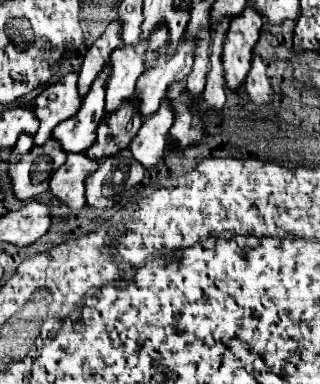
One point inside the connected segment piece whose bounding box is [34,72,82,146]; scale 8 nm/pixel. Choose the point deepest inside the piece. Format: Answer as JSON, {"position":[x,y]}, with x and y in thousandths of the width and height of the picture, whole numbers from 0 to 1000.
{"position":[191,260]}

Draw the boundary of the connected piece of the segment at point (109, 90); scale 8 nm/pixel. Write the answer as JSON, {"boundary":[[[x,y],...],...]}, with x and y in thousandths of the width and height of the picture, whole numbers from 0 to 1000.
{"boundary":[[[503,57],[472,86],[466,120],[463,104],[444,104],[438,120],[400,120],[350,135],[350,188],[331,214],[331,297],[350,297],[350,286],[369,286],[388,266],[400,266],[400,255],[413,255],[438,193],[484,169],[494,133],[522,104],[525,73]]]}

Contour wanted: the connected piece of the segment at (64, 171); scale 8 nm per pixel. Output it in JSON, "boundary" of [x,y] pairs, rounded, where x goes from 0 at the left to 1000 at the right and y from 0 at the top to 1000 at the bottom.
{"boundary":[[[213,401],[206,422],[156,464],[156,505],[238,557],[269,531],[263,474],[300,432],[306,422],[281,417],[269,401]]]}

